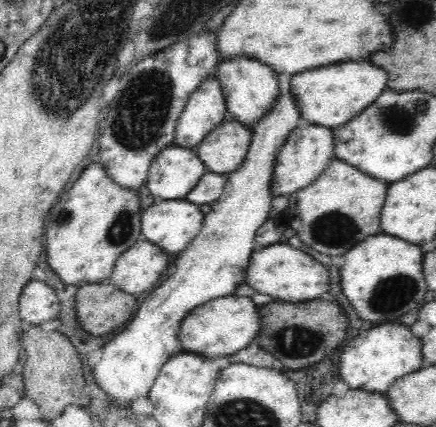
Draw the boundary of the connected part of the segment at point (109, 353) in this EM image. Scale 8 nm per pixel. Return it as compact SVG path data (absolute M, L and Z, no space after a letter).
M281 78L280 83L278 101L271 106L267 114L263 115L263 118L257 121L258 125L251 128L252 139L244 161L231 174L227 175L224 191L219 199L211 204L212 210L204 216L198 235L184 251L181 251L173 269L161 279L158 286L143 297L132 321L119 332L115 332L110 341L100 350L101 359L92 367L94 382L122 408L130 407L130 403L134 399L148 396L160 368L173 355L183 351L178 339L178 331L180 331L182 319L188 315L188 312L192 311L194 307L204 305L211 299L232 295L238 285L244 284L244 271L248 269L246 265L250 263L250 257L252 257L256 231L269 218L268 213L273 206L274 197L272 197L270 183L272 183L272 169L276 163L276 153L284 145L288 135L302 124L297 98L292 94L287 79Z

